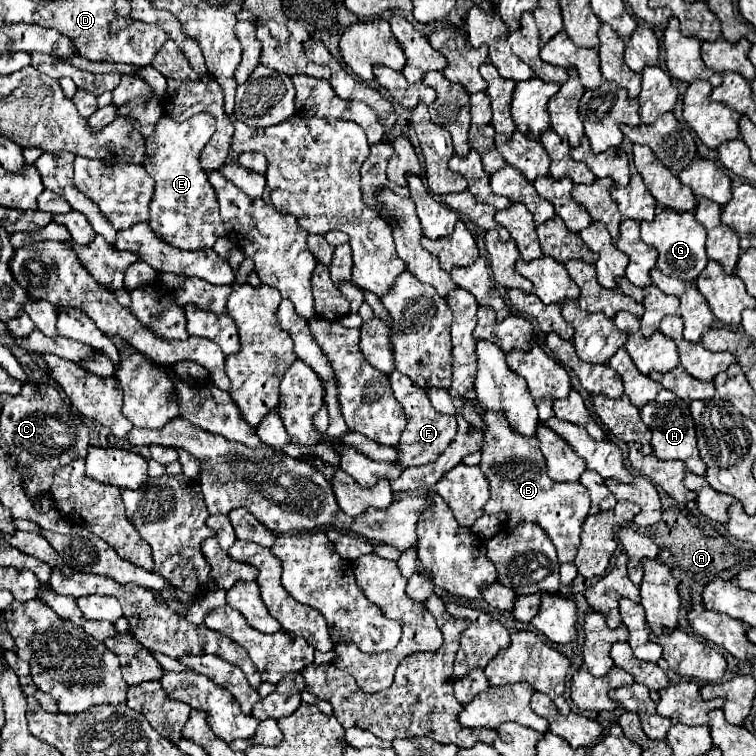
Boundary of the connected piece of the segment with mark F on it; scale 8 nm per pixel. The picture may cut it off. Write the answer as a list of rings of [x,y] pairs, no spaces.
[[[393,371],[389,375],[389,381],[391,381],[393,395],[403,405],[405,415],[407,415],[407,427],[399,439],[399,445],[397,445],[399,459],[395,461],[395,465],[401,465],[401,469],[409,469],[409,467],[421,467],[421,465],[433,463],[447,449],[447,445],[453,441],[453,437],[457,433],[455,417],[435,411],[431,407],[427,393],[419,385],[415,385],[409,377],[401,375],[399,371]]]

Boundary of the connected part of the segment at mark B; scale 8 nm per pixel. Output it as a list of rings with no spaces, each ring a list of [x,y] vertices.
[[[483,413],[483,417],[485,417],[485,449],[481,451],[479,469],[485,473],[489,487],[491,487],[491,499],[485,505],[485,513],[495,515],[507,527],[513,527],[519,521],[531,521],[531,523],[541,525],[541,529],[549,535],[549,539],[553,541],[553,545],[557,549],[559,563],[571,563],[575,559],[575,553],[579,547],[581,525],[591,507],[587,489],[579,481],[555,483],[553,479],[549,479],[549,475],[545,471],[545,459],[539,451],[537,439],[521,437],[521,433],[513,433],[513,429],[509,429],[509,421],[505,421],[505,417],[501,417],[501,413]]]

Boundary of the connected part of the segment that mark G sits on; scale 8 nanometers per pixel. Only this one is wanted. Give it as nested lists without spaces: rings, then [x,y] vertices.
[[[657,205],[657,213],[653,221],[643,221],[641,223],[641,239],[655,247],[659,253],[657,259],[657,269],[663,271],[665,275],[677,277],[681,281],[695,281],[697,275],[705,269],[707,265],[707,255],[705,255],[705,229],[701,223],[697,223],[697,219],[693,217],[691,211],[679,213],[679,211],[671,211],[663,205]]]

